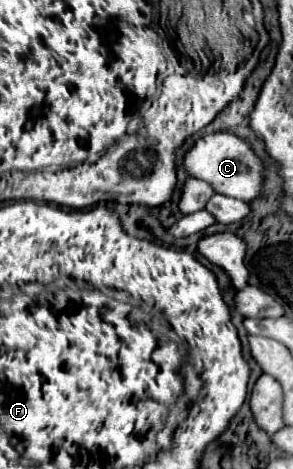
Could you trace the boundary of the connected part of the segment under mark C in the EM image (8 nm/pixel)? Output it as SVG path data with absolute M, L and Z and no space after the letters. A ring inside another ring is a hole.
M215 132L215 134L199 138L195 142L195 146L191 148L191 152L187 154L185 166L193 178L201 178L201 180L213 184L213 188L219 194L239 198L243 202L253 202L255 198L263 196L265 164L253 152L249 142L241 140L239 136L235 136L231 132Z

